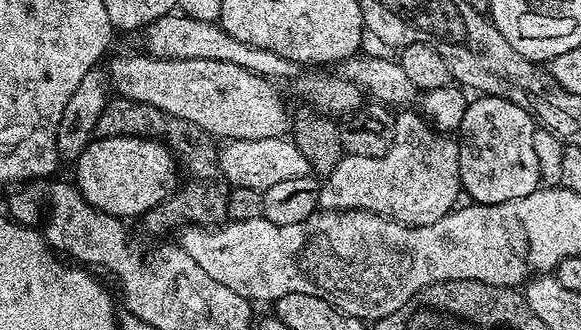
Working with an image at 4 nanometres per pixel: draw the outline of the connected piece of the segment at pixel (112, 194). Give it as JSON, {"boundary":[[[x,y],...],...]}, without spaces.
{"boundary":[[[97,137],[75,159],[75,184],[91,207],[112,217],[144,218],[179,187],[179,166],[173,150],[151,137]]]}

